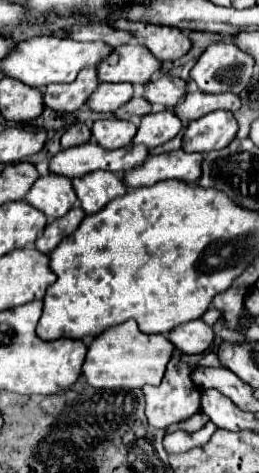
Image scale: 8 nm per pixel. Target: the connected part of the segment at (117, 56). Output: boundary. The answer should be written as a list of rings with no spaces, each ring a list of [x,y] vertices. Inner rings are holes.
[[[126,43],[116,47],[106,59],[98,63],[98,79],[108,83],[146,83],[156,71],[160,71],[160,61],[152,53],[138,45]]]

